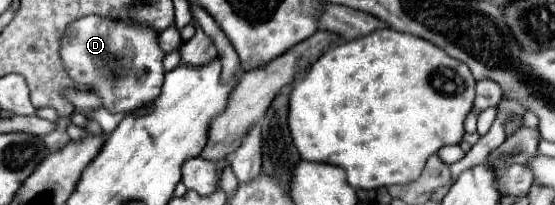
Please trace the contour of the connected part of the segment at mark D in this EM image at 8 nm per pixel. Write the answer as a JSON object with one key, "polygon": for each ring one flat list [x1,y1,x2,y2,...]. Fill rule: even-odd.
{"polygon":[[85,16,67,28,61,40,61,58,71,80,99,94,103,100,103,106,109,112,129,112,129,108,143,108,151,104,161,92,163,74,165,74,161,62,165,54,159,48,157,36,159,34,155,34,155,30,149,30,147,26,127,26,123,22,113,22,99,16]]}

